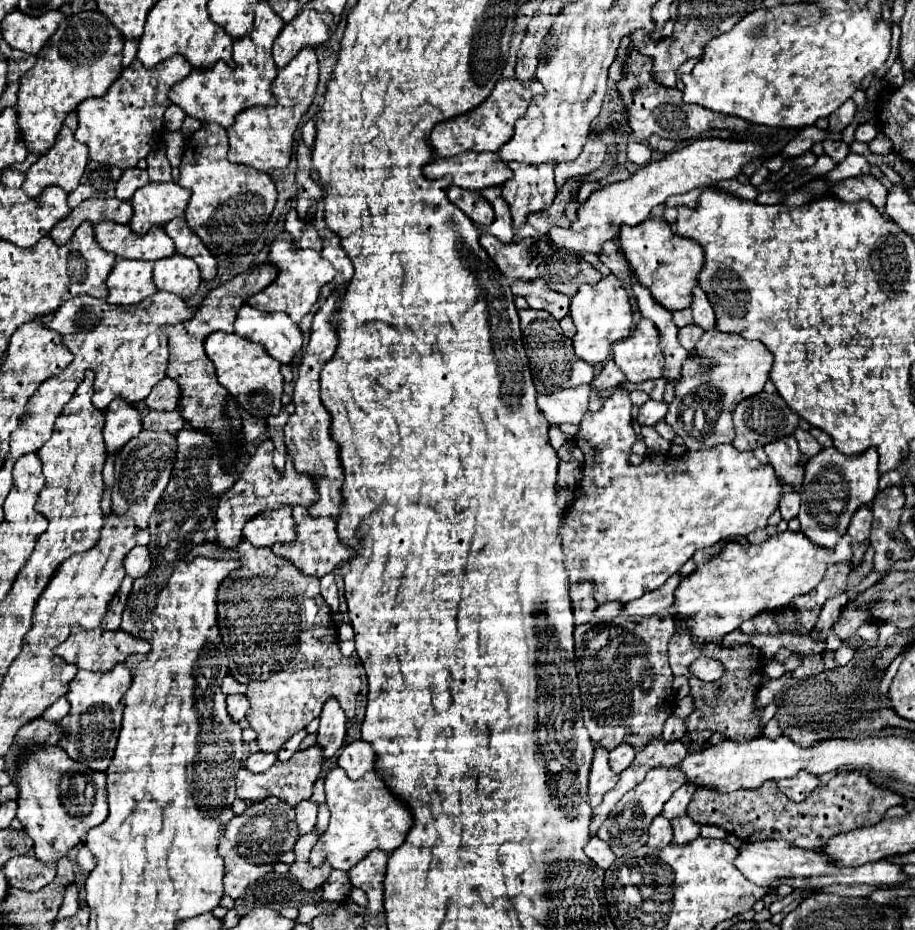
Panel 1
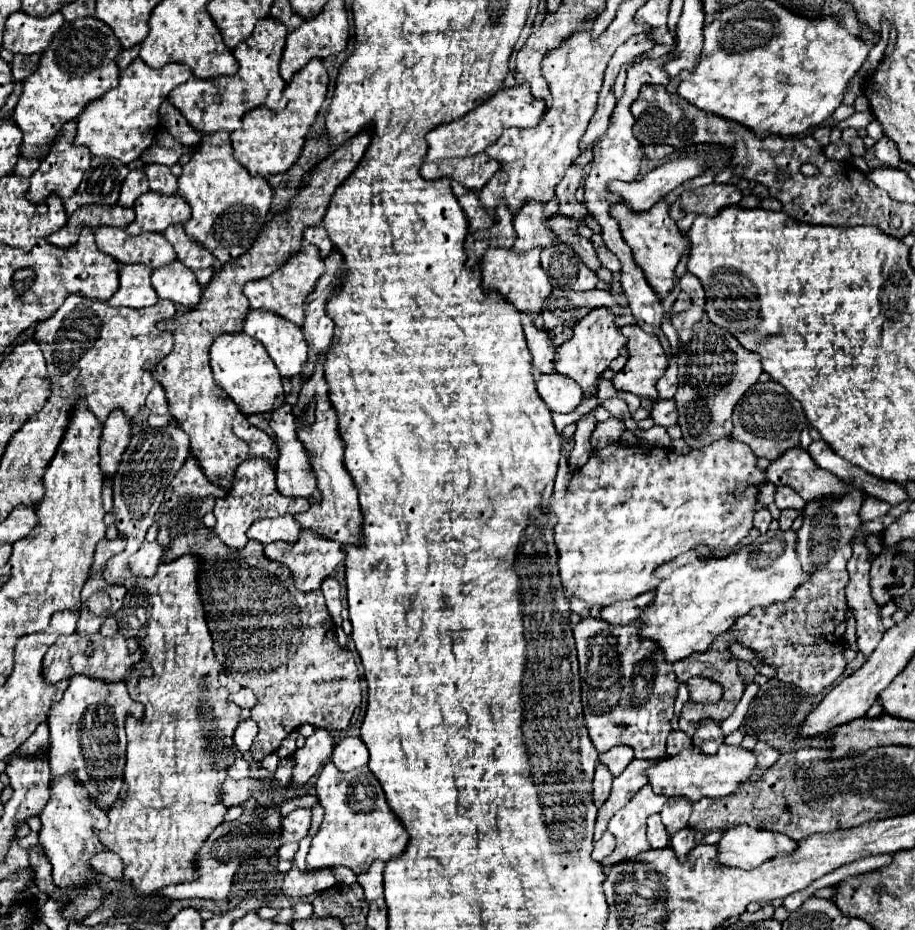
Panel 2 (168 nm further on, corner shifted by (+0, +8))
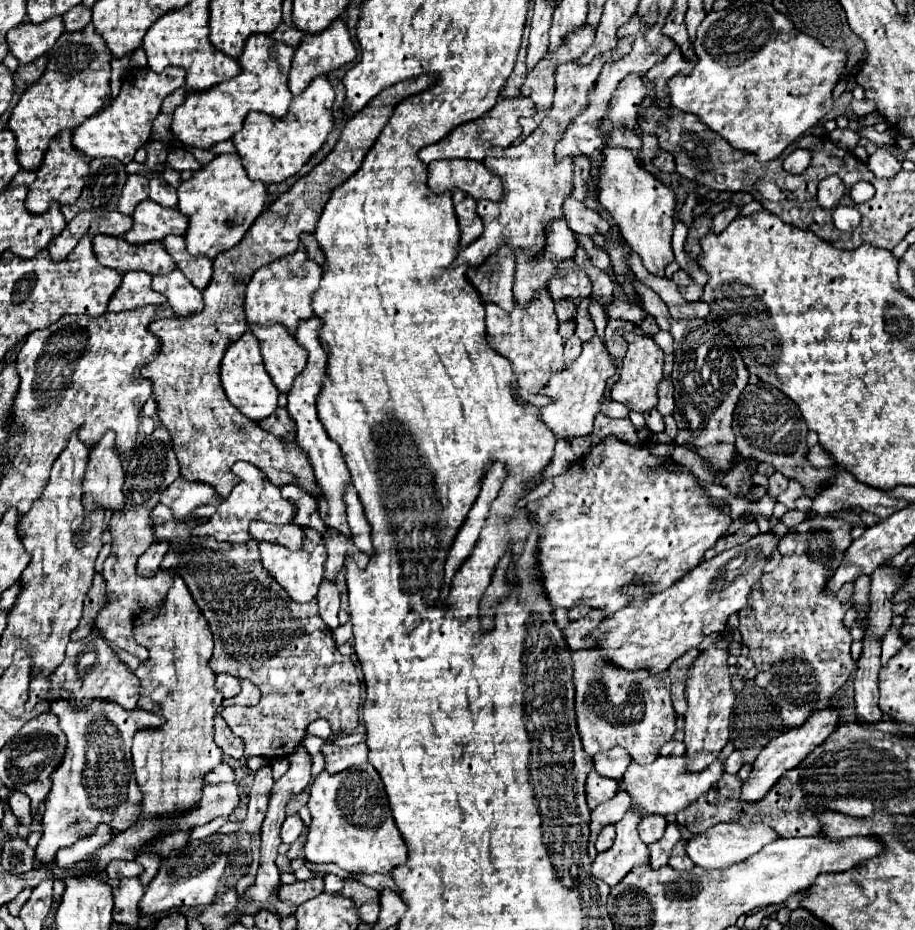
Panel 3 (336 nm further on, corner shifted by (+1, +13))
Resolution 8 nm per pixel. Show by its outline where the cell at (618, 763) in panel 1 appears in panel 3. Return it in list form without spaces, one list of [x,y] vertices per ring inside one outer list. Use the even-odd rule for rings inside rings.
[[[613,747],[605,753],[597,753],[597,757],[593,757],[595,763],[595,771],[601,773],[603,777],[611,777],[611,779],[619,779],[623,777],[625,769],[631,763],[629,753],[625,753],[625,749],[621,747]]]

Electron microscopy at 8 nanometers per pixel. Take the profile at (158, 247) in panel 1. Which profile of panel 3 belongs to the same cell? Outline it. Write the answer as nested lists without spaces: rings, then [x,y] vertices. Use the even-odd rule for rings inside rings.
[[[93,237],[93,251],[101,265],[111,267],[119,273],[125,271],[145,271],[149,275],[169,273],[175,269],[173,259],[165,253],[161,241],[145,245],[129,245],[121,237]]]

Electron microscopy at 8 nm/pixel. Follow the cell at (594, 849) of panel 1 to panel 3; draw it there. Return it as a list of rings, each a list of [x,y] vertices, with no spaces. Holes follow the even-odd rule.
[[[607,825],[605,829],[601,829],[599,837],[597,837],[597,851],[607,851],[615,841],[615,827],[613,825]]]

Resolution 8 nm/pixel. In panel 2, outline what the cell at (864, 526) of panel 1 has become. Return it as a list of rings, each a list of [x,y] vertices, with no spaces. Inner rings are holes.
[[[858,530],[854,540],[854,552],[848,560],[848,574],[850,582],[846,586],[846,602],[852,610],[852,616],[856,618],[856,644],[858,650],[868,658],[878,642],[882,640],[886,628],[882,624],[878,604],[870,596],[870,584],[868,584],[868,572],[870,572],[870,552],[864,544],[864,534]]]

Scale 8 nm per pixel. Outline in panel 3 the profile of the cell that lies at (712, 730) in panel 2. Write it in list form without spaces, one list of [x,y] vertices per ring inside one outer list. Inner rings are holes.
[[[727,639],[719,641],[717,645],[705,649],[699,659],[689,669],[689,681],[687,681],[687,701],[689,709],[685,713],[685,747],[689,755],[689,771],[701,771],[711,761],[717,759],[719,751],[725,747],[729,739],[729,721],[733,711],[733,689],[731,689],[731,675],[727,665]]]

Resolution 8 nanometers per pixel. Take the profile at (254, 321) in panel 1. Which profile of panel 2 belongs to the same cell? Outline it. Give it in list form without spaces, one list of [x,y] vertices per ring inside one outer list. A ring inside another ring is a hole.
[[[250,310],[244,332],[260,340],[276,364],[282,378],[294,378],[306,364],[306,340],[292,322],[266,314],[266,310]]]

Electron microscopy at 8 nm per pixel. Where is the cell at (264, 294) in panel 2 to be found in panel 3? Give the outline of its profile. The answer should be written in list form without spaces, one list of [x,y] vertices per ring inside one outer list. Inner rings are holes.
[[[297,249],[295,253],[267,265],[267,267],[257,269],[245,289],[247,323],[251,323],[251,325],[281,323],[289,329],[289,333],[295,333],[297,323],[301,319],[313,317],[311,297],[319,289],[321,277],[323,277],[323,269],[305,255],[305,249]]]

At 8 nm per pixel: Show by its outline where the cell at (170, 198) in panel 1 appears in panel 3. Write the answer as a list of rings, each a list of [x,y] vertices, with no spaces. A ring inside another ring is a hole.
[[[145,199],[137,205],[133,213],[133,227],[123,235],[129,243],[145,243],[145,241],[161,241],[165,235],[183,235],[187,231],[187,217],[177,209],[169,209],[157,205],[151,199]]]

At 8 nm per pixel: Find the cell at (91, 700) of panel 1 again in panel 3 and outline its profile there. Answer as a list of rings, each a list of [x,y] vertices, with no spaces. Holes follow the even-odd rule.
[[[53,701],[51,711],[59,719],[59,727],[67,737],[65,757],[61,759],[61,765],[53,769],[51,773],[51,791],[45,799],[45,813],[41,819],[43,825],[43,837],[39,845],[35,847],[35,857],[41,863],[53,861],[55,853],[61,847],[73,845],[79,837],[93,833],[97,823],[107,823],[115,831],[129,829],[137,819],[137,809],[141,803],[141,791],[135,783],[133,773],[133,761],[131,761],[131,741],[133,735],[139,729],[147,727],[159,727],[163,723],[163,717],[143,711],[143,709],[121,709],[115,701],[81,701],[83,705],[77,705],[73,701]]]

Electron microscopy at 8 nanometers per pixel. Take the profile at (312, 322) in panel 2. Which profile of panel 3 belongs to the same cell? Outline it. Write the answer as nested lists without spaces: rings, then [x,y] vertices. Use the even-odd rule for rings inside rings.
[[[309,317],[309,319],[301,321],[299,327],[297,327],[295,339],[309,355],[307,355],[307,365],[305,365],[303,373],[295,377],[293,387],[289,391],[287,411],[289,411],[289,415],[291,415],[291,419],[295,421],[295,427],[297,427],[297,433],[295,433],[297,445],[309,455],[309,463],[313,467],[315,481],[317,481],[317,487],[319,487],[319,495],[317,495],[319,513],[321,513],[325,525],[331,527],[331,529],[337,529],[343,535],[351,535],[349,525],[347,525],[345,501],[343,501],[345,489],[351,483],[351,475],[349,475],[349,469],[345,465],[345,459],[341,455],[341,449],[325,433],[325,429],[323,429],[323,425],[317,417],[317,409],[315,409],[317,407],[317,397],[319,397],[319,391],[321,391],[321,381],[325,377],[325,361],[327,361],[327,353],[323,351],[321,341],[319,341],[319,329],[321,329],[321,319],[319,317]]]

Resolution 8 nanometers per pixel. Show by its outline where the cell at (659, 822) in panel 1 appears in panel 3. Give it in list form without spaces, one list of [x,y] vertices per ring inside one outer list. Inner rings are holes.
[[[643,817],[643,821],[639,823],[639,835],[645,843],[653,843],[653,841],[659,841],[665,833],[665,827],[667,827],[667,819],[665,817]]]

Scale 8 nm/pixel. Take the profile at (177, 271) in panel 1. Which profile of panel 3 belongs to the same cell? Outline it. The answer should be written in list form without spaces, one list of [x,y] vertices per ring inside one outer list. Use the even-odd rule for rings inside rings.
[[[173,269],[173,273],[167,273],[165,277],[153,277],[151,287],[167,297],[169,305],[179,317],[193,315],[203,309],[201,291],[193,287],[193,283],[179,269]]]

